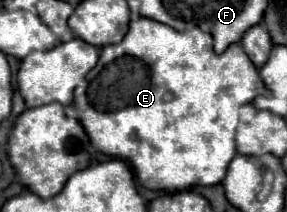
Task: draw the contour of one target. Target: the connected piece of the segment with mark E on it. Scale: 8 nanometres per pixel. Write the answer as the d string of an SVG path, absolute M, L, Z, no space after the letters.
M138 17L134 21L130 21L130 29L126 33L126 37L122 39L122 43L116 45L106 45L100 49L100 59L96 63L94 69L88 71L86 79L82 85L78 85L74 89L74 107L78 113L78 121L82 123L84 131L98 153L122 159L126 163L130 163L130 167L134 169L134 175L138 177L140 185L152 191L184 191L188 187L196 187L196 185L218 185L222 183L222 179L226 177L226 167L230 165L230 159L234 159L236 155L236 143L234 143L234 133L236 133L236 125L238 125L238 109L246 103L252 103L256 95L266 95L266 85L262 83L258 69L254 67L254 63L250 63L248 55L242 51L242 45L232 43L224 53L214 53L212 49L212 37L210 33L200 31L198 27L192 31L176 31L170 25L158 23L154 19L148 17Z

